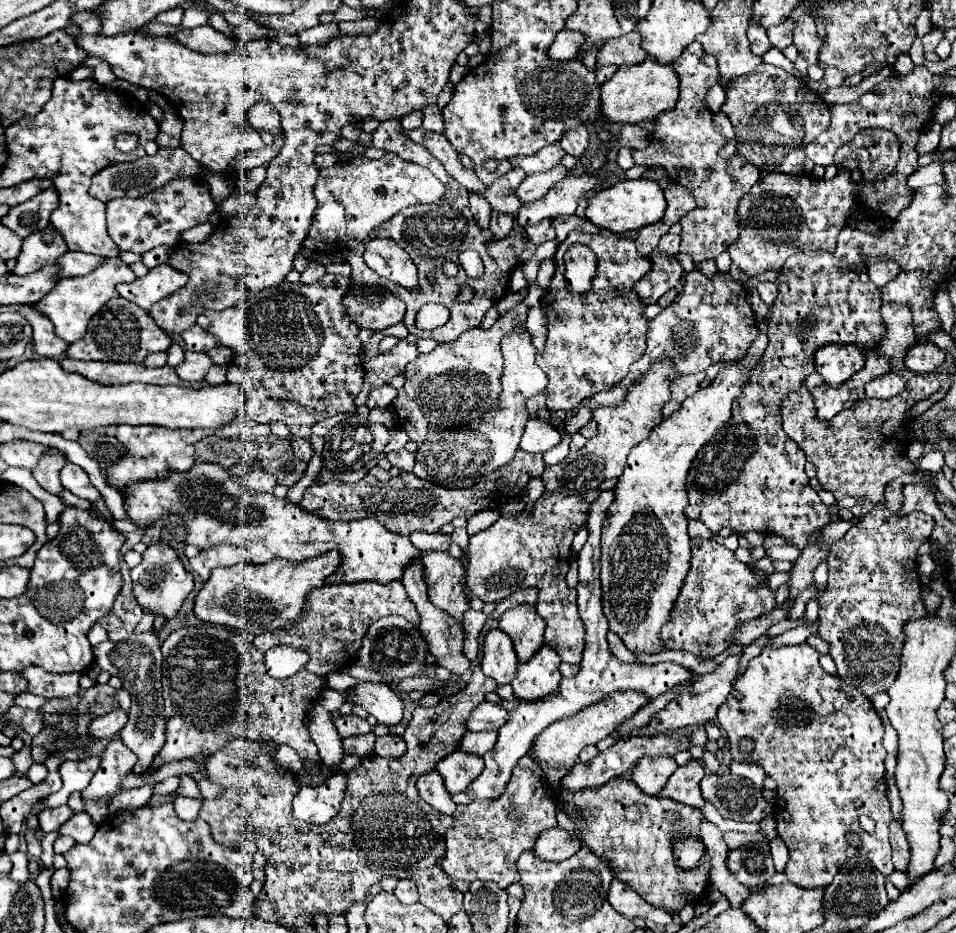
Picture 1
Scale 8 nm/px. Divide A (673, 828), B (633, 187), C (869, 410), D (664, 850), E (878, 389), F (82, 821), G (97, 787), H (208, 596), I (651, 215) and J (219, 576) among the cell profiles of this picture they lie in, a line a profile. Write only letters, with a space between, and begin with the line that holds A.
A D
B I
C
E
F
G
H J

